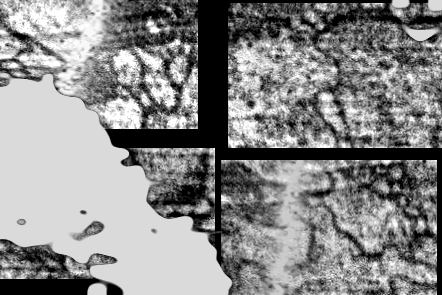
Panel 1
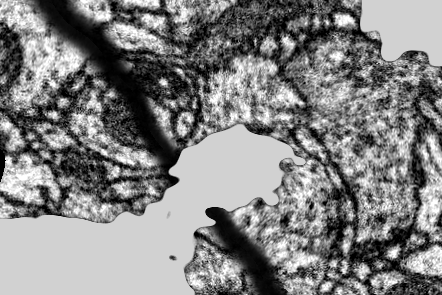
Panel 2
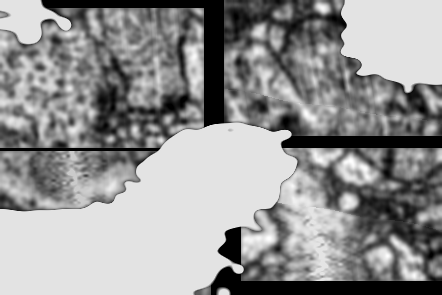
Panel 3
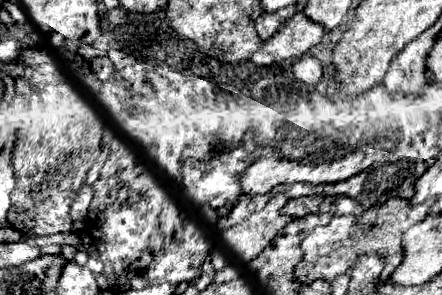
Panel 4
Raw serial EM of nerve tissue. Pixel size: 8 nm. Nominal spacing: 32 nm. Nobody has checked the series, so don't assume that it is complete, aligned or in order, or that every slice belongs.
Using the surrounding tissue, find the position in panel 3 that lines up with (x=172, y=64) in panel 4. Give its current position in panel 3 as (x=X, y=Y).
(x=238, y=26)

